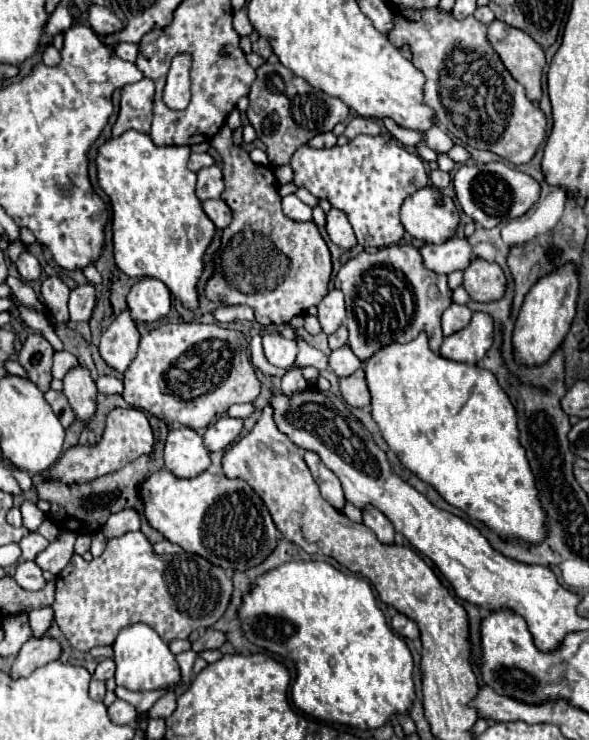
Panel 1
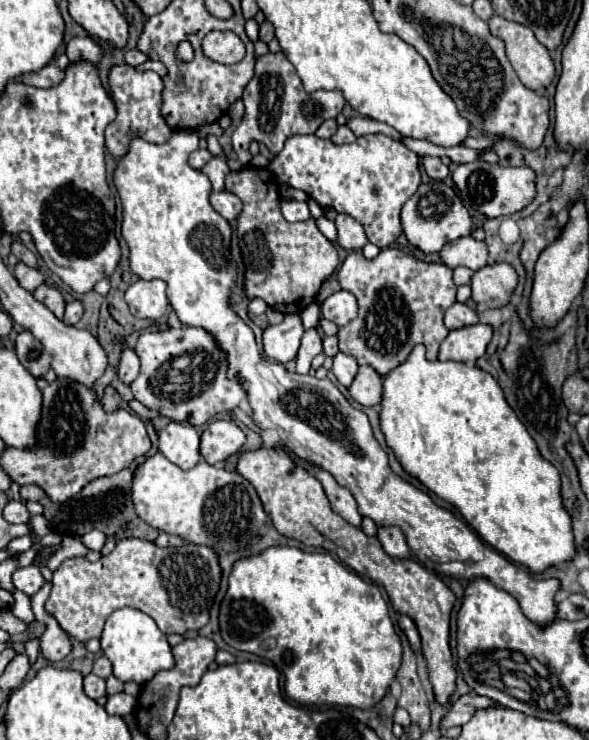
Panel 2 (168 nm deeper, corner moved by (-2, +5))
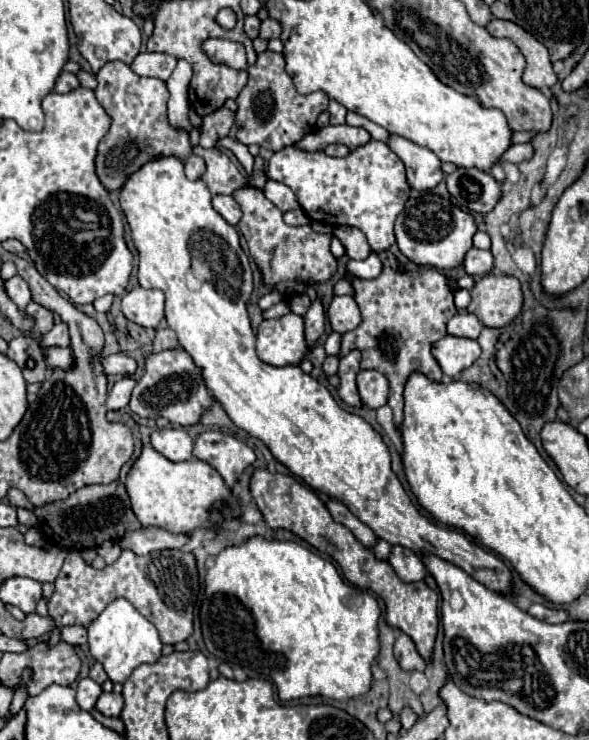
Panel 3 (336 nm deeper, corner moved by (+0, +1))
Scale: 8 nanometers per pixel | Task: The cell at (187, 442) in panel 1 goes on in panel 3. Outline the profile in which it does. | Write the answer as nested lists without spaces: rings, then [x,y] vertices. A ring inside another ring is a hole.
[[[161,428],[151,434],[153,448],[171,462],[183,462],[193,458],[193,440],[183,428]]]

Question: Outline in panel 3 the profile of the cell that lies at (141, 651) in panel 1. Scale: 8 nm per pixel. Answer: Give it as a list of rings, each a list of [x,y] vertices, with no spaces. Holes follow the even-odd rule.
[[[125,598],[113,600],[99,614],[99,618],[95,622],[91,622],[87,632],[89,632],[89,650],[91,650],[93,658],[105,666],[105,672],[111,682],[123,684],[137,666],[141,666],[145,662],[157,662],[161,658],[163,644],[159,640],[157,628],[147,618],[143,618],[135,610],[135,606]]]

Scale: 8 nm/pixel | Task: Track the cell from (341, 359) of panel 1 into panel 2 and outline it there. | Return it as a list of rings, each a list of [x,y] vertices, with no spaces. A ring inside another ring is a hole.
[[[339,352],[339,354],[333,358],[333,374],[335,374],[335,378],[337,378],[345,388],[351,386],[353,378],[355,378],[355,374],[357,374],[357,368],[359,368],[357,360],[351,358],[351,356],[347,356],[347,354],[343,354],[343,352]]]

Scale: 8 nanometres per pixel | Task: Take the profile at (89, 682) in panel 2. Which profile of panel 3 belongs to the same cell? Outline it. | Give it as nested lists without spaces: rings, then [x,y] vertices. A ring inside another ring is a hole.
[[[83,678],[77,684],[77,704],[83,710],[91,710],[95,706],[95,702],[99,700],[101,692],[103,690],[101,690],[101,686],[97,682],[93,682],[91,678]]]

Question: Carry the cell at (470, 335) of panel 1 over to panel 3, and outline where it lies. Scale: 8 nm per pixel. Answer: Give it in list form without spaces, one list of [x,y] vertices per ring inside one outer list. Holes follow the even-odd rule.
[[[445,336],[433,344],[433,356],[439,362],[443,374],[455,378],[481,356],[481,346],[471,338]]]

